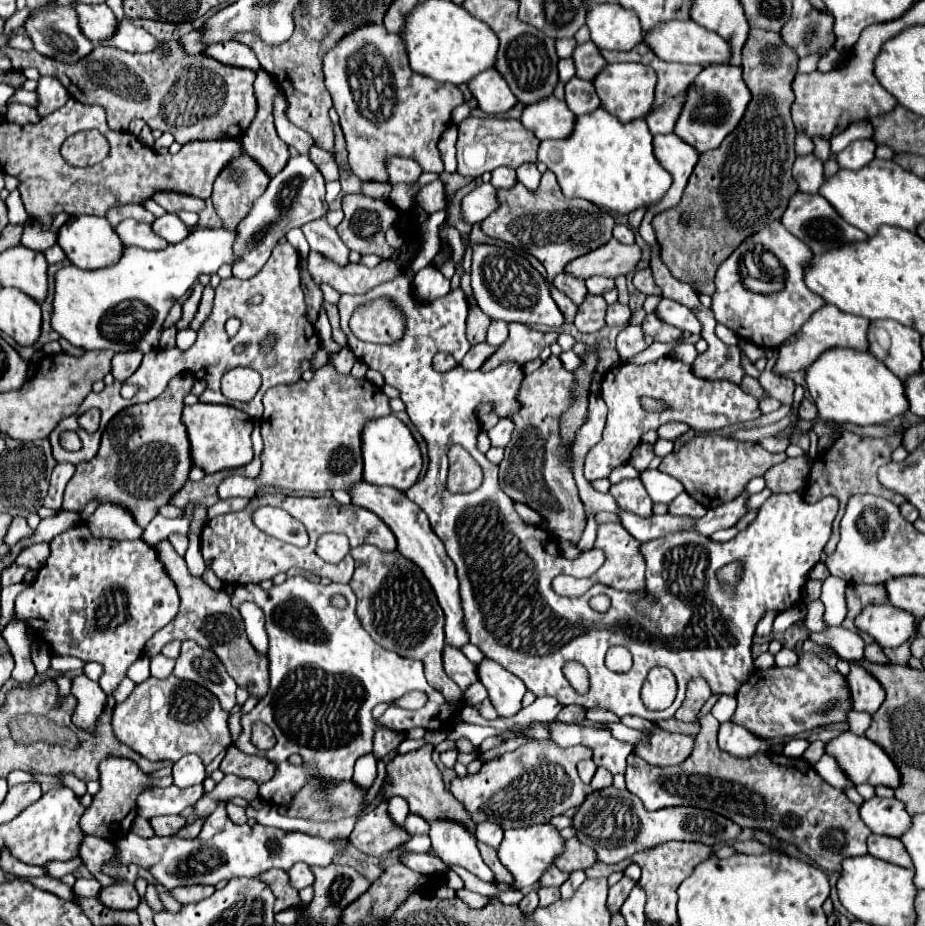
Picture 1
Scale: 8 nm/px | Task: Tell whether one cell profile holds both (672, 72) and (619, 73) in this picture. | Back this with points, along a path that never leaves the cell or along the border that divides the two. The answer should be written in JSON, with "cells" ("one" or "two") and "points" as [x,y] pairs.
{"cells":"two","points":[[608,64],[635,62],[648,65],[655,70],[655,102],[652,104],[651,112],[645,117],[645,120]]}

